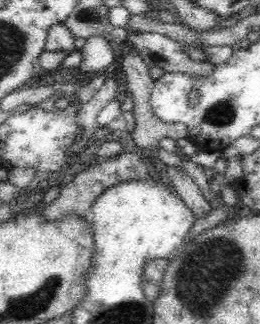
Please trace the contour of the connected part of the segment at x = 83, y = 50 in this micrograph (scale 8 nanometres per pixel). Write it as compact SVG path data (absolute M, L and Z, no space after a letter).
M106 36L87 38L78 52L81 55L81 63L76 67L76 70L85 72L85 75L89 75L89 77L102 74L117 58L112 41Z

